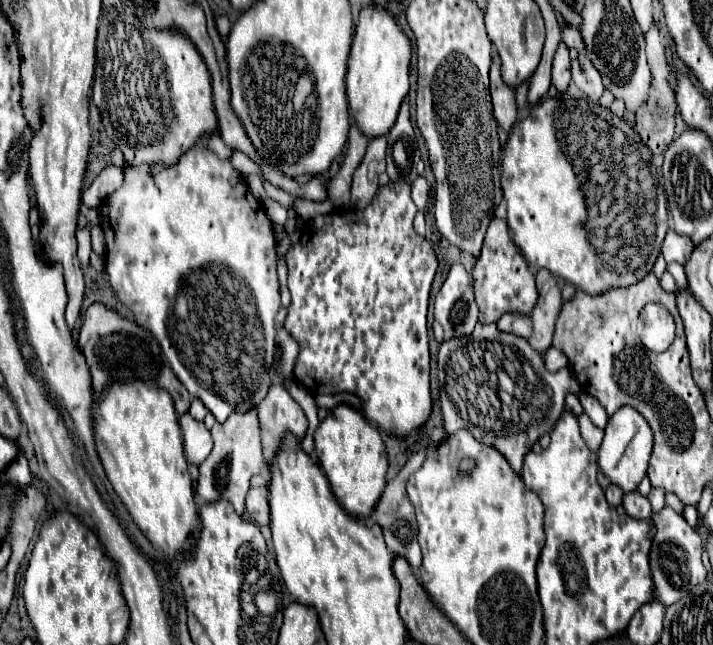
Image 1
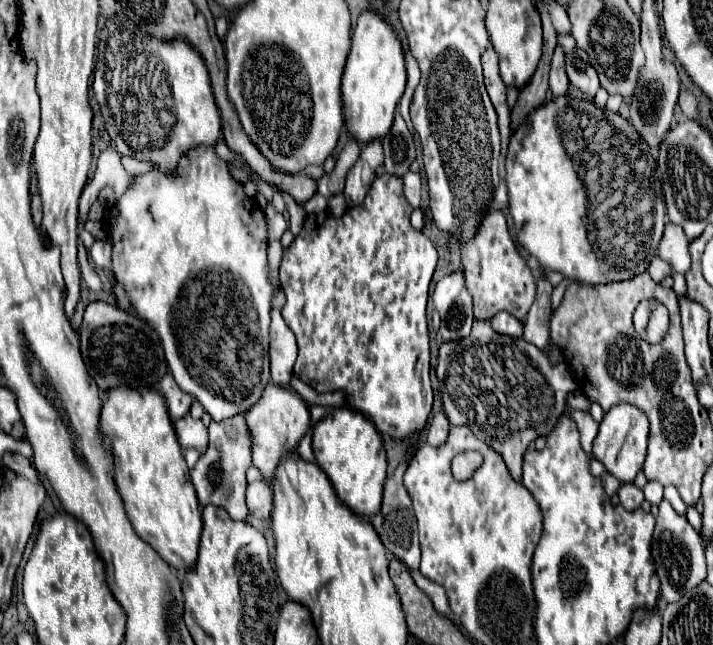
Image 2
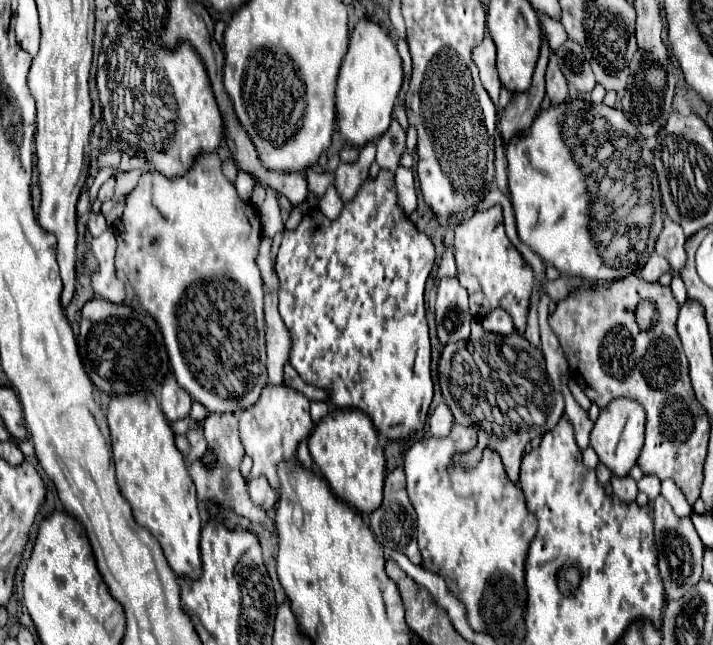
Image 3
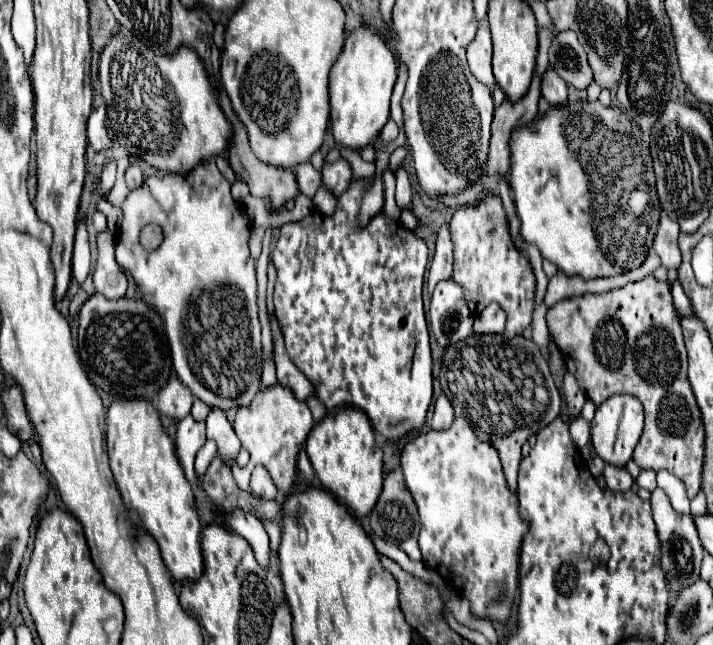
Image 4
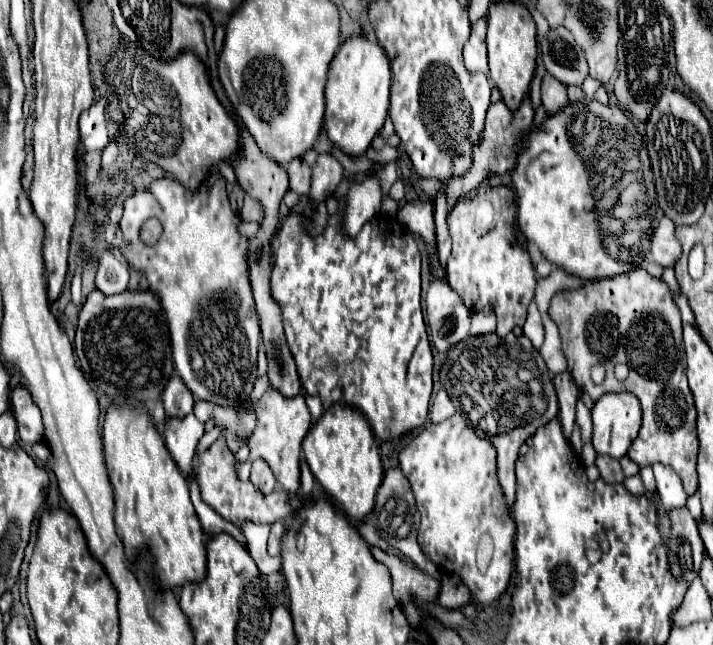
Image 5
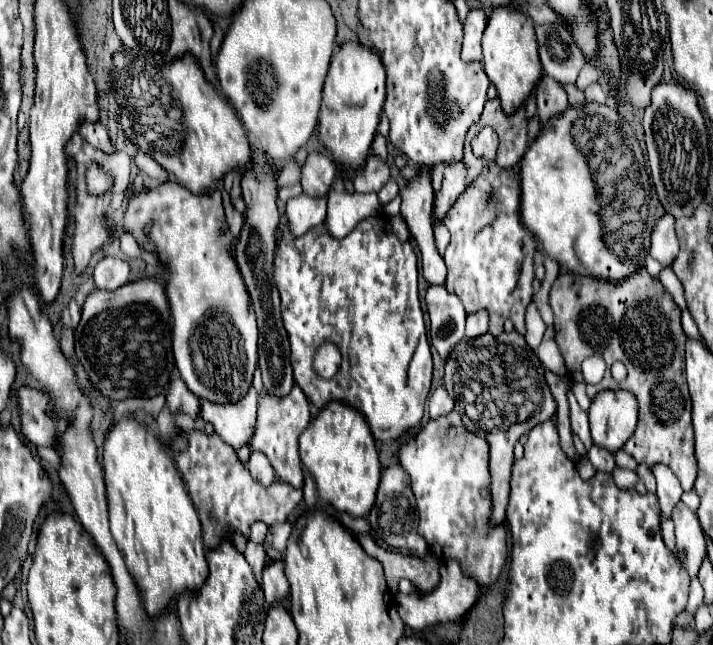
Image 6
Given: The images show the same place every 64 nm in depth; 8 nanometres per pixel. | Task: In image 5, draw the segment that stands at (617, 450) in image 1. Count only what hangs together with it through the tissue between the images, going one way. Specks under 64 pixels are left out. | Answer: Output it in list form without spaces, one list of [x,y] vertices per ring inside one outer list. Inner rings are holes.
[[[628,392],[606,394],[598,402],[594,402],[594,408],[592,408],[592,422],[594,422],[592,444],[594,444],[594,450],[598,454],[614,456],[616,460],[620,460],[622,456],[628,454],[628,448],[636,440],[638,430],[640,430],[640,420],[642,420],[642,412],[640,412],[640,402],[636,400],[636,396],[632,396]]]

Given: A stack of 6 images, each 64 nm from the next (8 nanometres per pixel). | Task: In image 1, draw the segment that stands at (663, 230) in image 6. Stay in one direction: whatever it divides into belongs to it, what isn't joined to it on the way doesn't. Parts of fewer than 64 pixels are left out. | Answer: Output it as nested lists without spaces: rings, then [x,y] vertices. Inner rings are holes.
[[[668,230],[664,244],[662,244],[662,256],[666,258],[666,262],[680,262],[686,264],[688,256],[692,254],[694,242],[688,240],[688,236],[680,236],[674,230]]]

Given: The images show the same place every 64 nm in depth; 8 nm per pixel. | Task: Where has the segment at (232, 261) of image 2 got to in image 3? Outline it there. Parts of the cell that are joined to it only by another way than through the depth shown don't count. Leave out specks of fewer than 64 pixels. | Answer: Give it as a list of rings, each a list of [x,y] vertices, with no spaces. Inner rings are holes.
[[[202,152],[194,158],[194,164],[190,172],[186,172],[180,178],[164,178],[158,172],[146,172],[140,180],[140,184],[126,196],[124,202],[124,214],[116,226],[116,240],[118,240],[118,252],[116,252],[116,270],[126,276],[128,284],[132,286],[138,304],[142,306],[148,316],[152,316],[164,336],[164,346],[168,348],[168,358],[170,366],[174,370],[174,376],[178,384],[194,398],[198,400],[208,412],[216,414],[234,414],[238,410],[244,410],[252,404],[256,404],[262,388],[268,384],[266,376],[266,332],[264,332],[264,280],[260,274],[260,268],[256,264],[258,258],[258,248],[262,240],[262,224],[258,212],[254,212],[252,204],[244,202],[234,184],[228,182],[228,178],[222,172],[222,160],[216,152]]]

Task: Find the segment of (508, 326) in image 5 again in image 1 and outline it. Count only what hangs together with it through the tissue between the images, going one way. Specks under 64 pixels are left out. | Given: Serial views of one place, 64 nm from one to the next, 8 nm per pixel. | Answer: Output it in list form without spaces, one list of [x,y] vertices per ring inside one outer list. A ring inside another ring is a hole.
[[[494,218],[492,224],[488,226],[488,232],[482,244],[482,254],[474,268],[474,280],[476,280],[474,282],[476,302],[480,308],[480,322],[486,322],[486,324],[496,324],[496,320],[500,320],[504,312],[530,314],[538,300],[534,274],[530,272],[526,260],[510,240],[506,222],[500,218]]]

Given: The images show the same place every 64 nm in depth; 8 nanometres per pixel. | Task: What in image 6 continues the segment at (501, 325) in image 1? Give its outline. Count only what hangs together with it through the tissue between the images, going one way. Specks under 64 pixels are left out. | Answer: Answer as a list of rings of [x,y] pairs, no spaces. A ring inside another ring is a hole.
[[[480,310],[476,314],[470,314],[466,320],[466,338],[476,338],[480,334],[488,332],[488,312]]]

